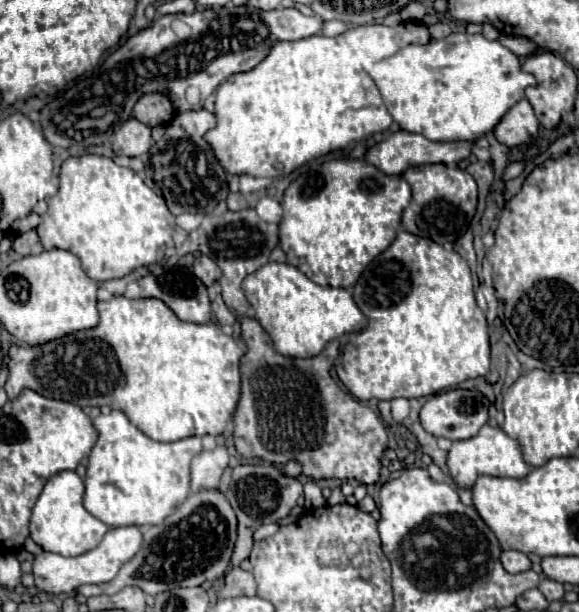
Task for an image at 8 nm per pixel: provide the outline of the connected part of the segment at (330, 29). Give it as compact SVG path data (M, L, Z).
M329 20L329 22L325 22L325 24L323 24L321 34L323 34L323 36L339 36L339 34L343 34L347 28L349 28L349 26L347 26L345 22Z

